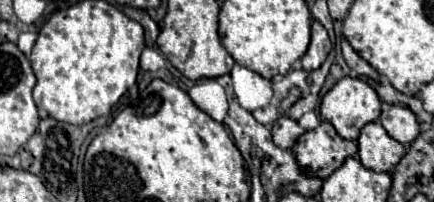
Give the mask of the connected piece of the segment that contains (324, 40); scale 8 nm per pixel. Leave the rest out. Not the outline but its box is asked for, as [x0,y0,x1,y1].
[302,21,332,71]

